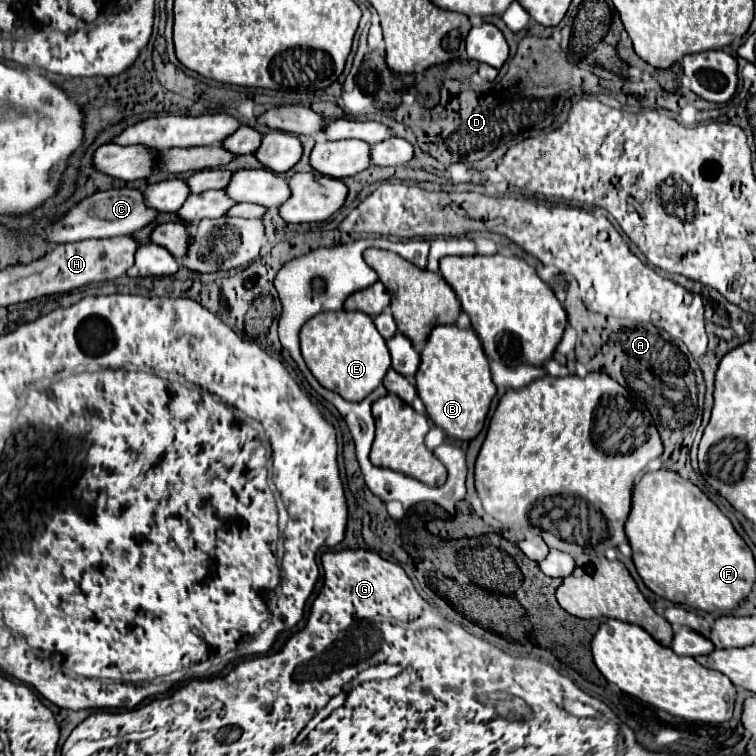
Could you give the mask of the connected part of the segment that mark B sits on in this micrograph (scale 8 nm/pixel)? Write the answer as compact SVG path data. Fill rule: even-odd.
M460 313L456 325L438 325L432 329L416 373L416 391L426 405L426 415L450 439L470 441L484 427L492 397L496 395L496 385L480 339L472 329L468 329L468 315Z

